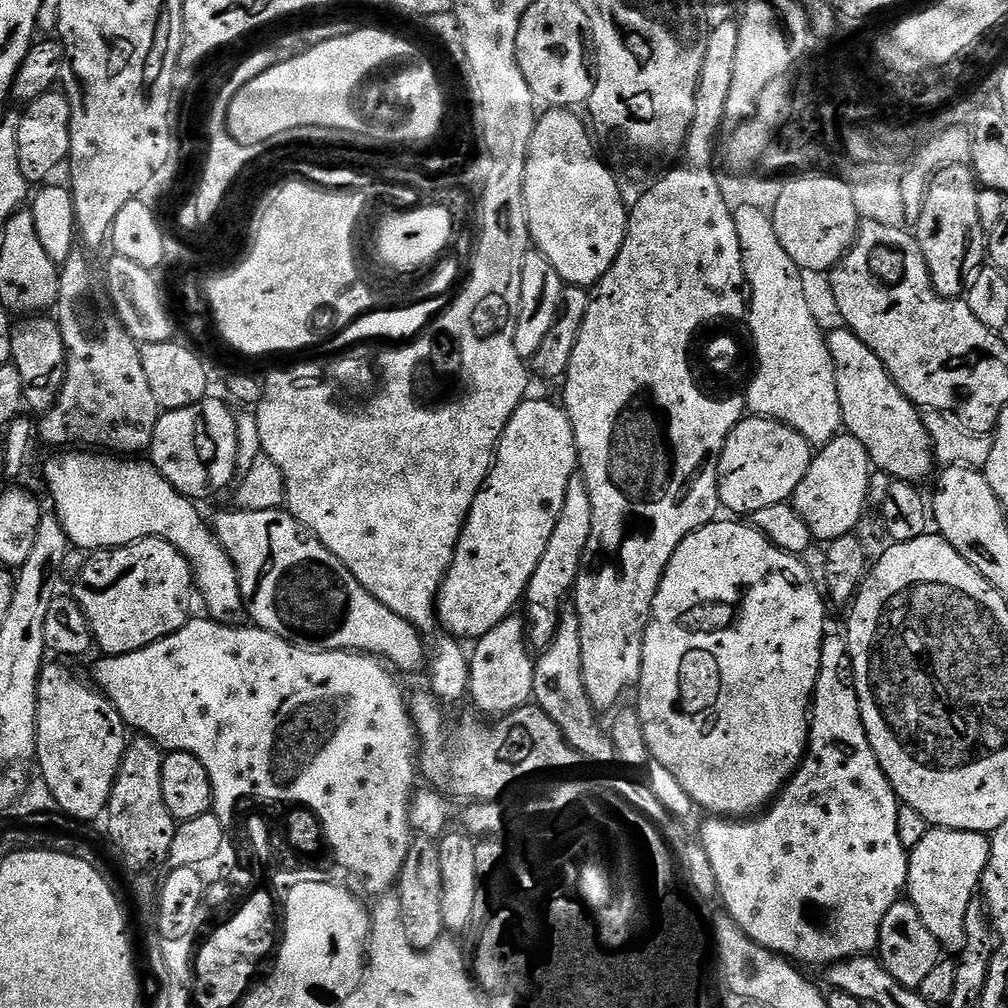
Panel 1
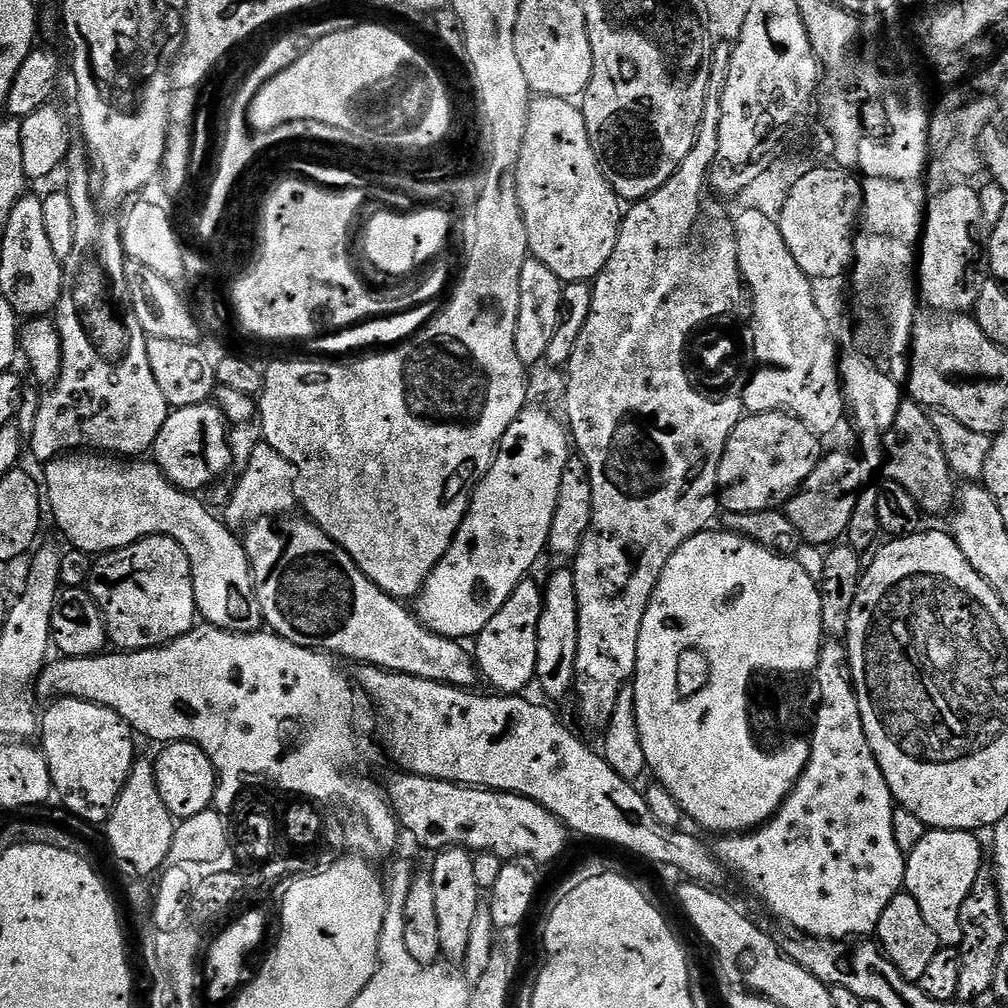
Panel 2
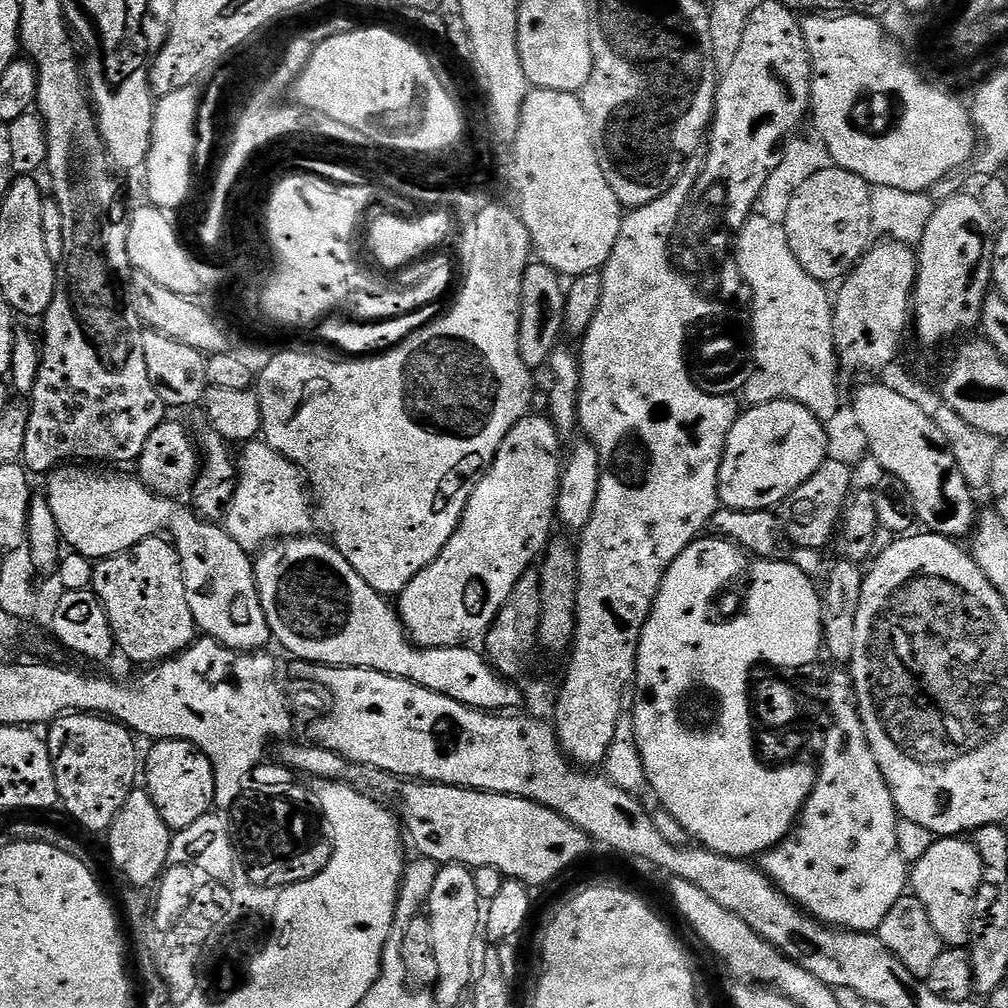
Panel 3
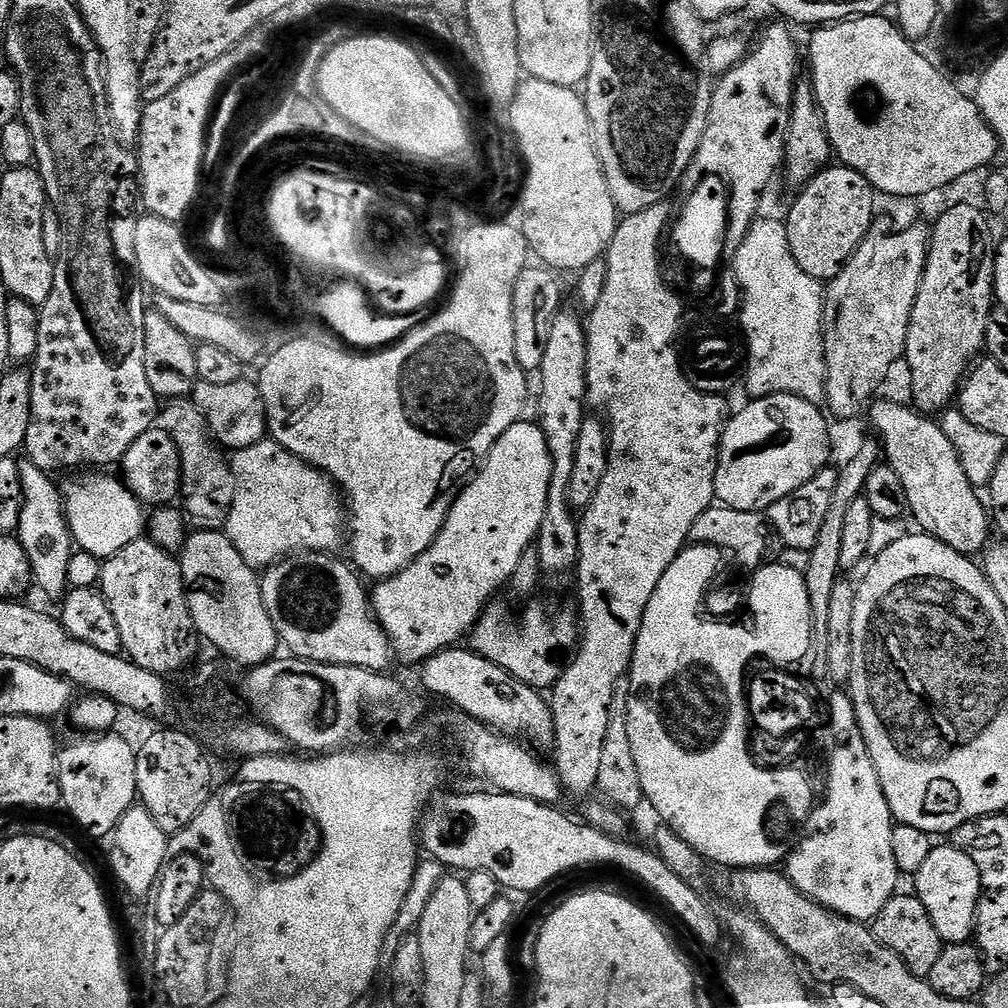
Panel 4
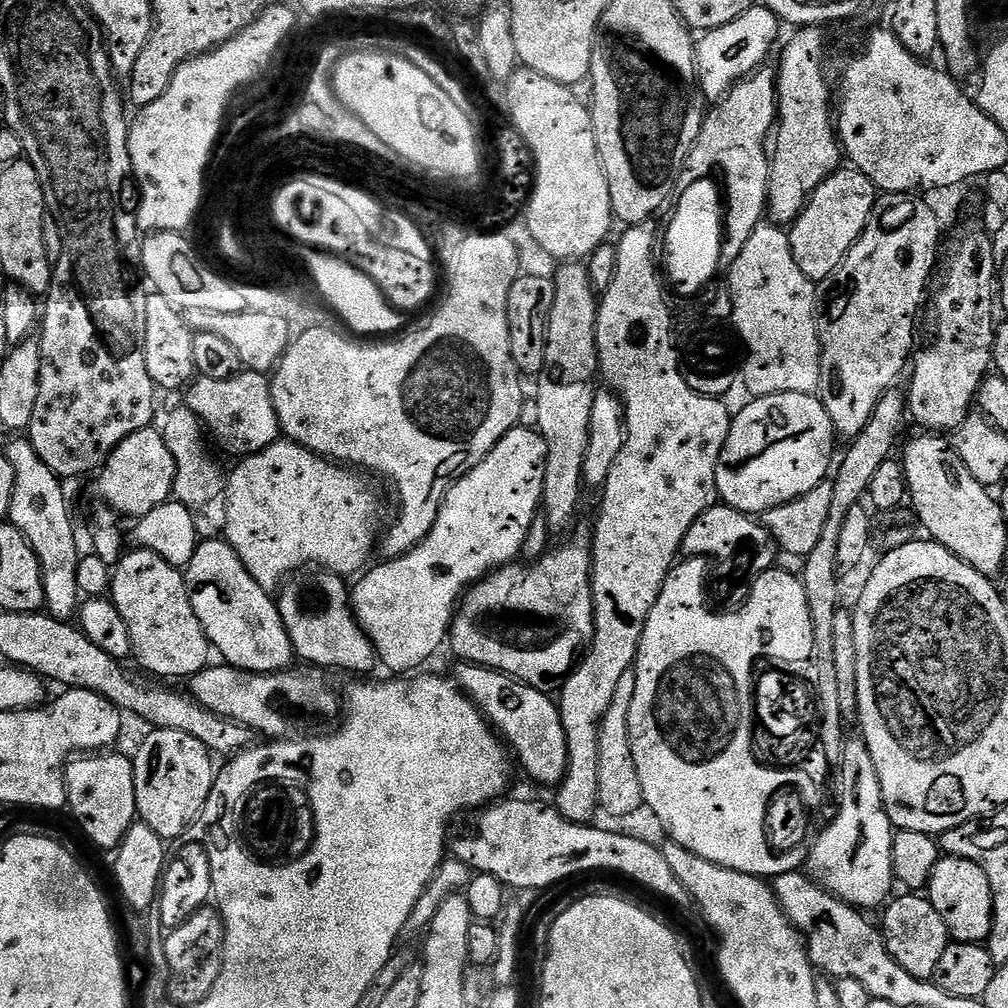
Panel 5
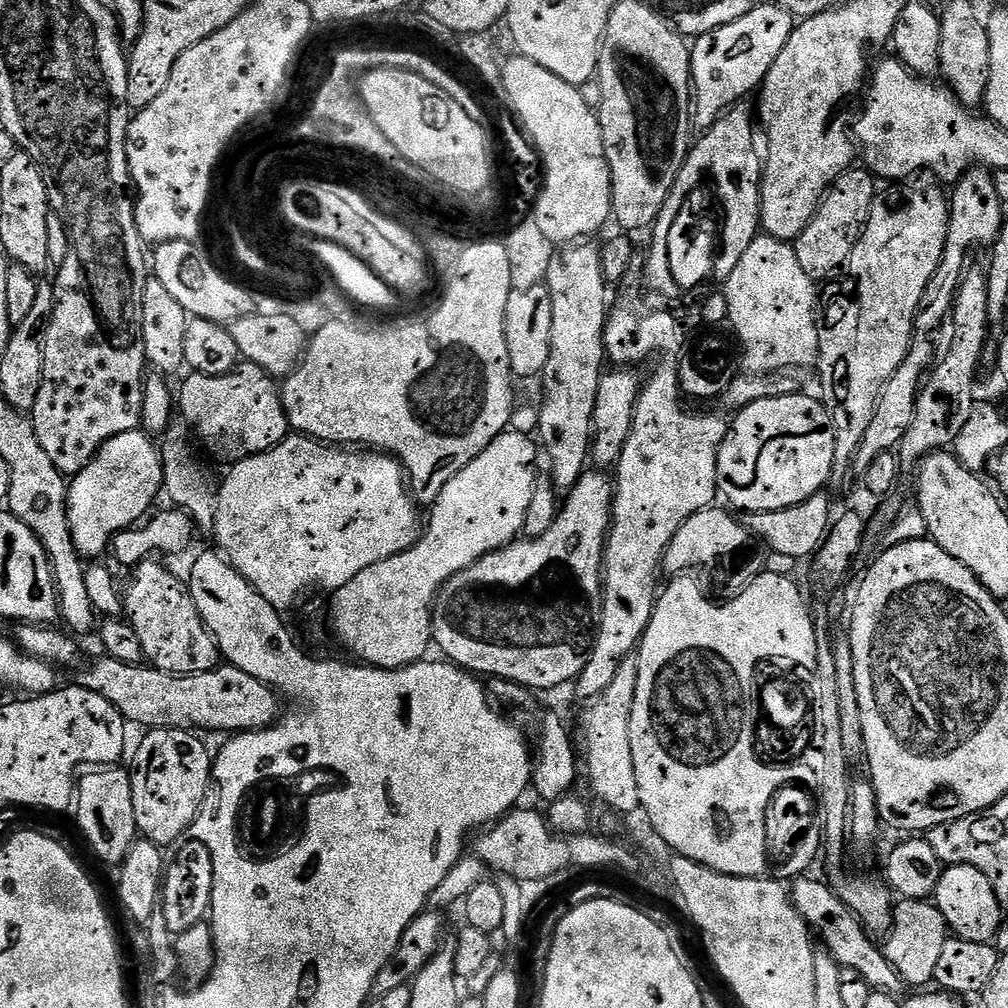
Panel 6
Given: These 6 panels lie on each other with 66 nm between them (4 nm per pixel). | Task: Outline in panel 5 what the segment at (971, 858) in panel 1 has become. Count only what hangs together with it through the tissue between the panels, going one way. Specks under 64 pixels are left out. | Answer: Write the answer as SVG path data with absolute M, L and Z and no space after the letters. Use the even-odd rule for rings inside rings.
M945 855L930 874L926 895L934 910L942 914L942 922L946 922L953 941L961 944L984 944L987 941L992 929L992 891L990 878L986 878L982 866Z

